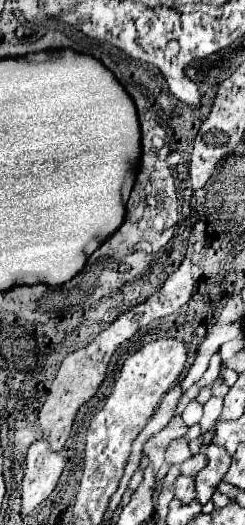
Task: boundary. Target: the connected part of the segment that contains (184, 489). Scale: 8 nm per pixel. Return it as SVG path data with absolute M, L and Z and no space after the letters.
M177 476L175 480L175 498L183 502L191 502L195 498L195 484L189 476Z

